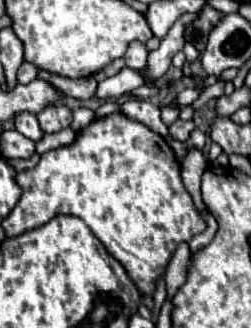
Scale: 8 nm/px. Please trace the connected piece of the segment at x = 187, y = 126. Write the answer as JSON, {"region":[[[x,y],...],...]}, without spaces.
{"region":[[[177,120],[177,122],[173,122],[171,126],[169,126],[169,136],[173,138],[173,140],[179,140],[179,142],[187,142],[189,140],[189,134],[193,132],[193,128],[195,128],[195,122],[193,120]]]}

